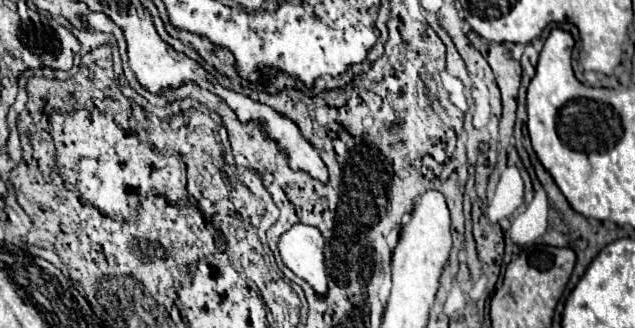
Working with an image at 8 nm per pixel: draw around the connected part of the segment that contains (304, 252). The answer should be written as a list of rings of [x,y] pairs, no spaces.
[[[295,224],[279,238],[279,252],[285,266],[303,278],[319,296],[327,292],[323,244],[325,238],[321,232],[305,224]]]

